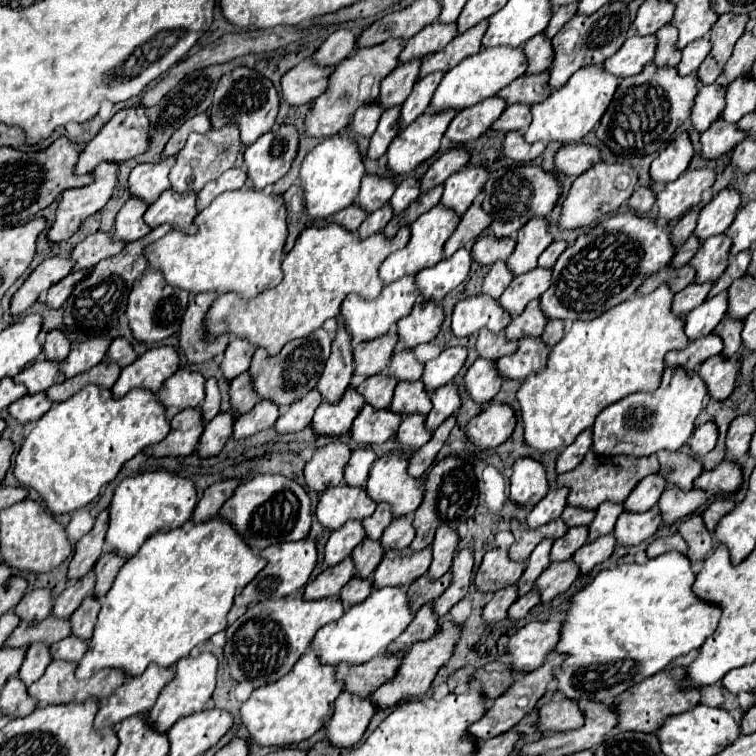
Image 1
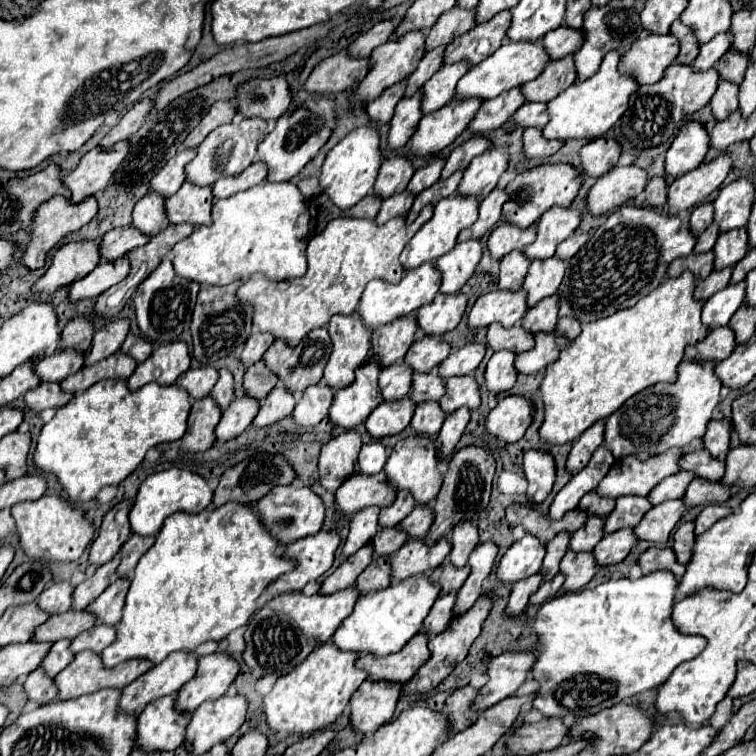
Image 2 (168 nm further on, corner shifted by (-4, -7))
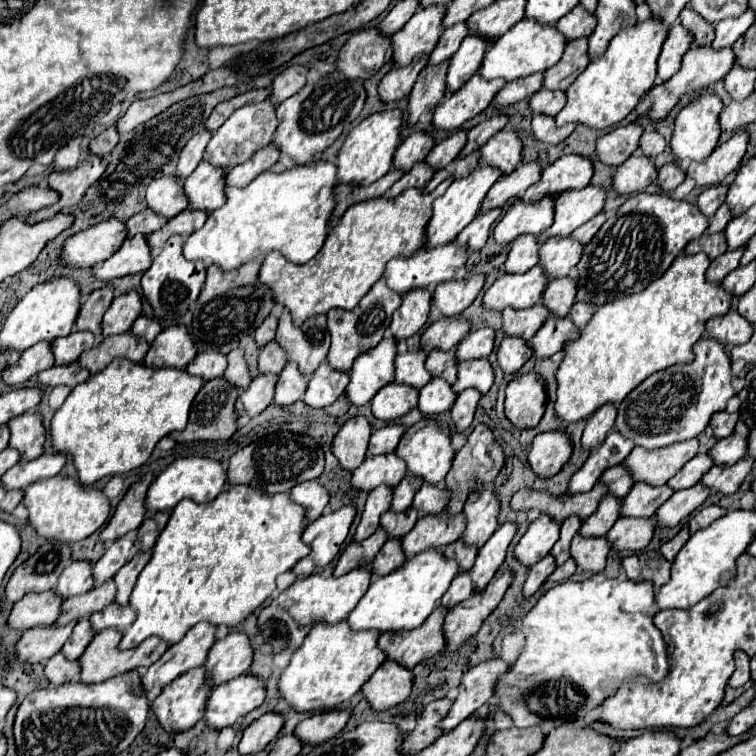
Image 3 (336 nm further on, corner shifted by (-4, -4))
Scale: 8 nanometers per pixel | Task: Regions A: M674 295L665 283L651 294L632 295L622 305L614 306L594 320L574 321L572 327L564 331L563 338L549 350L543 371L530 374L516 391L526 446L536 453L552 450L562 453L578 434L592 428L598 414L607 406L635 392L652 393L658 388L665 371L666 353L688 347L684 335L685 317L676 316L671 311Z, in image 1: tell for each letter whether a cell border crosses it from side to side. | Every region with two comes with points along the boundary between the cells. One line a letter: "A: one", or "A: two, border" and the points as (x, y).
A: one

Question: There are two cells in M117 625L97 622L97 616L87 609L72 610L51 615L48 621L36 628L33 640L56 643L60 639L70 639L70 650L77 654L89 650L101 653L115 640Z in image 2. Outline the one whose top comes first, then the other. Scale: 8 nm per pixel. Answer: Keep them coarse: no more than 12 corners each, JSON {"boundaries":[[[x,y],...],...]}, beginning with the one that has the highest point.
{"boundaries":[[[87,609],[51,615],[33,640],[56,643],[94,628]],[[97,622],[72,640],[70,650],[101,653],[115,640],[117,625]]]}

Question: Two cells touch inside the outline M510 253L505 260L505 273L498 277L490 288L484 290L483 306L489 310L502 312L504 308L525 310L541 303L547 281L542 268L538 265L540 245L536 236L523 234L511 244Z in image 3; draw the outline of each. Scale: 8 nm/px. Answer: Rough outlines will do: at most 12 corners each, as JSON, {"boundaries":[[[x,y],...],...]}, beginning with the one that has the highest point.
{"boundaries":[[[536,236],[511,244],[505,273],[522,274],[538,265]],[[540,265],[504,273],[484,290],[498,312],[541,303],[547,281]]]}

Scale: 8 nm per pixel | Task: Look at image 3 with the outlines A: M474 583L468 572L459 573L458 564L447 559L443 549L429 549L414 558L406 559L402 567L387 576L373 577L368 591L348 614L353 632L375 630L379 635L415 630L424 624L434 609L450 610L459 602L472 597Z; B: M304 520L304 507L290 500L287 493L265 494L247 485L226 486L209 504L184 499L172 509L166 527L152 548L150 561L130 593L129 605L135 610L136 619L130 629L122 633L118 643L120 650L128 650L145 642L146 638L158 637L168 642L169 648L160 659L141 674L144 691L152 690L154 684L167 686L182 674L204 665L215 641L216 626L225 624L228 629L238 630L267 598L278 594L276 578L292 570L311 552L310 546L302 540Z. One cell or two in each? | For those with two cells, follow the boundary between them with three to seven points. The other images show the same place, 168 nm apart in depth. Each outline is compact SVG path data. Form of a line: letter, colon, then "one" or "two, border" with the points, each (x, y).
A: two, border (459, 573), (452, 579), (448, 588), (442, 594), (439, 606)
B: two, border (215, 627), (210, 622), (198, 621), (179, 641), (169, 645)

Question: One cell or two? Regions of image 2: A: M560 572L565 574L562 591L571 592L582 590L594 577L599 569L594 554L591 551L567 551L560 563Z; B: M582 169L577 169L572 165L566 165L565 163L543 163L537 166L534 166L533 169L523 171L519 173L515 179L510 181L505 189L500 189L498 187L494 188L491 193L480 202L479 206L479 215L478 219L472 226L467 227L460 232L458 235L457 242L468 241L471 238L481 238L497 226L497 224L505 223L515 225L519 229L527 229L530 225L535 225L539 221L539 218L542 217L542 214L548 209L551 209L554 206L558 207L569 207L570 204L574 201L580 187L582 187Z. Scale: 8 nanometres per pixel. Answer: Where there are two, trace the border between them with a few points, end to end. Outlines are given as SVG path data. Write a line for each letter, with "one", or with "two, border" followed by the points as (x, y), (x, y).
A: one
B: two, border (504, 190), (508, 193), (508, 200), (502, 206), (503, 220)

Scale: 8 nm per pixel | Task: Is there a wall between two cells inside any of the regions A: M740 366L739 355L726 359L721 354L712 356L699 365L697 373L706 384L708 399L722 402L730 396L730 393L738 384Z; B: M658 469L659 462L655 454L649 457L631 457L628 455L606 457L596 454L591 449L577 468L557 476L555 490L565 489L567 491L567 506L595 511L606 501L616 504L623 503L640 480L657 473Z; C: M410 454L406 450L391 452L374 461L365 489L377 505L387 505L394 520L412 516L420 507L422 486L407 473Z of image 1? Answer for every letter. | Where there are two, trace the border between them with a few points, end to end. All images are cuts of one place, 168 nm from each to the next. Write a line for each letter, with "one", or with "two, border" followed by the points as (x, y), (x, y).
A: one
B: one
C: one

